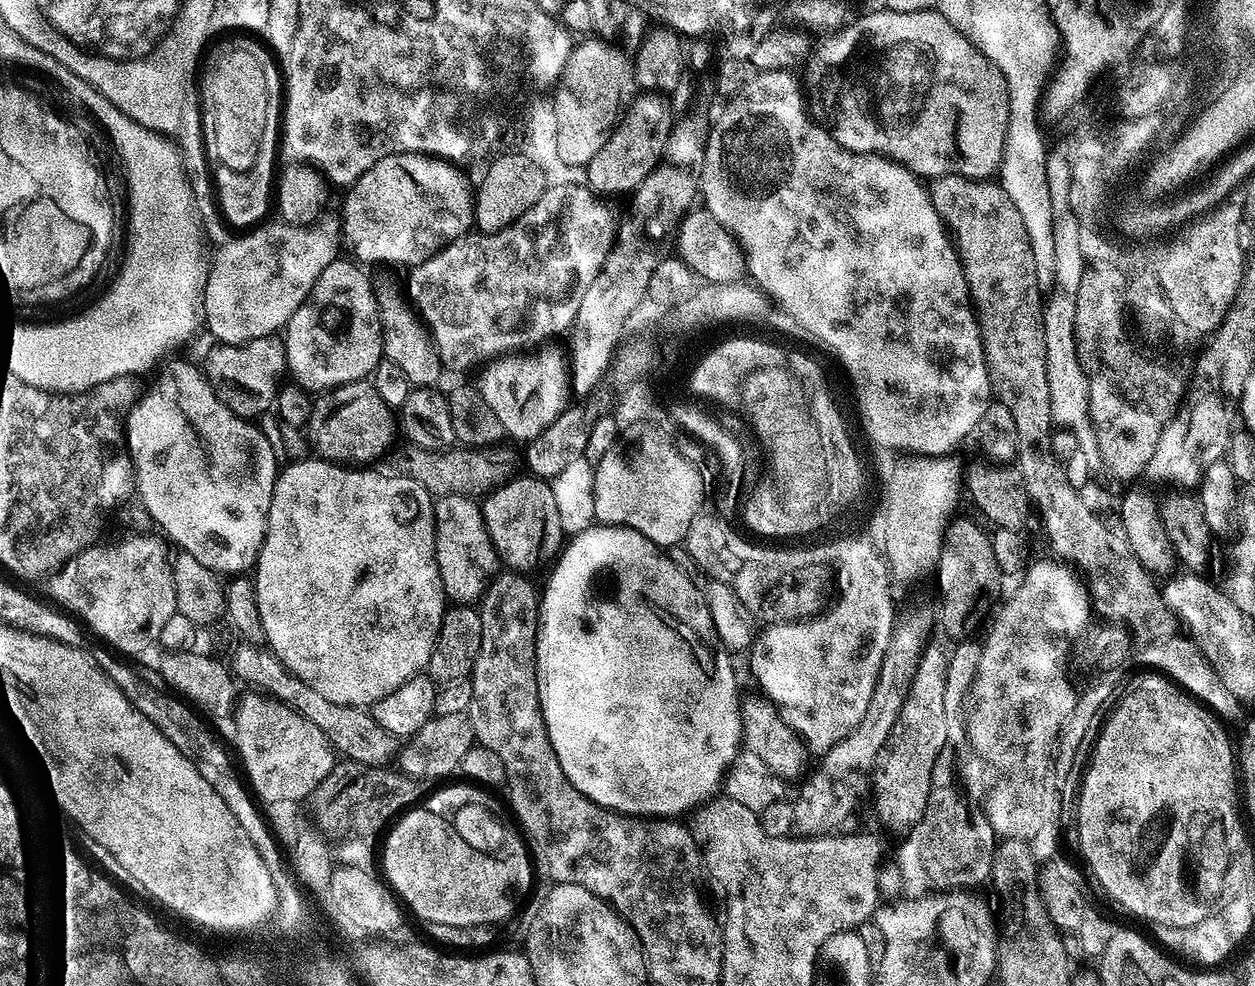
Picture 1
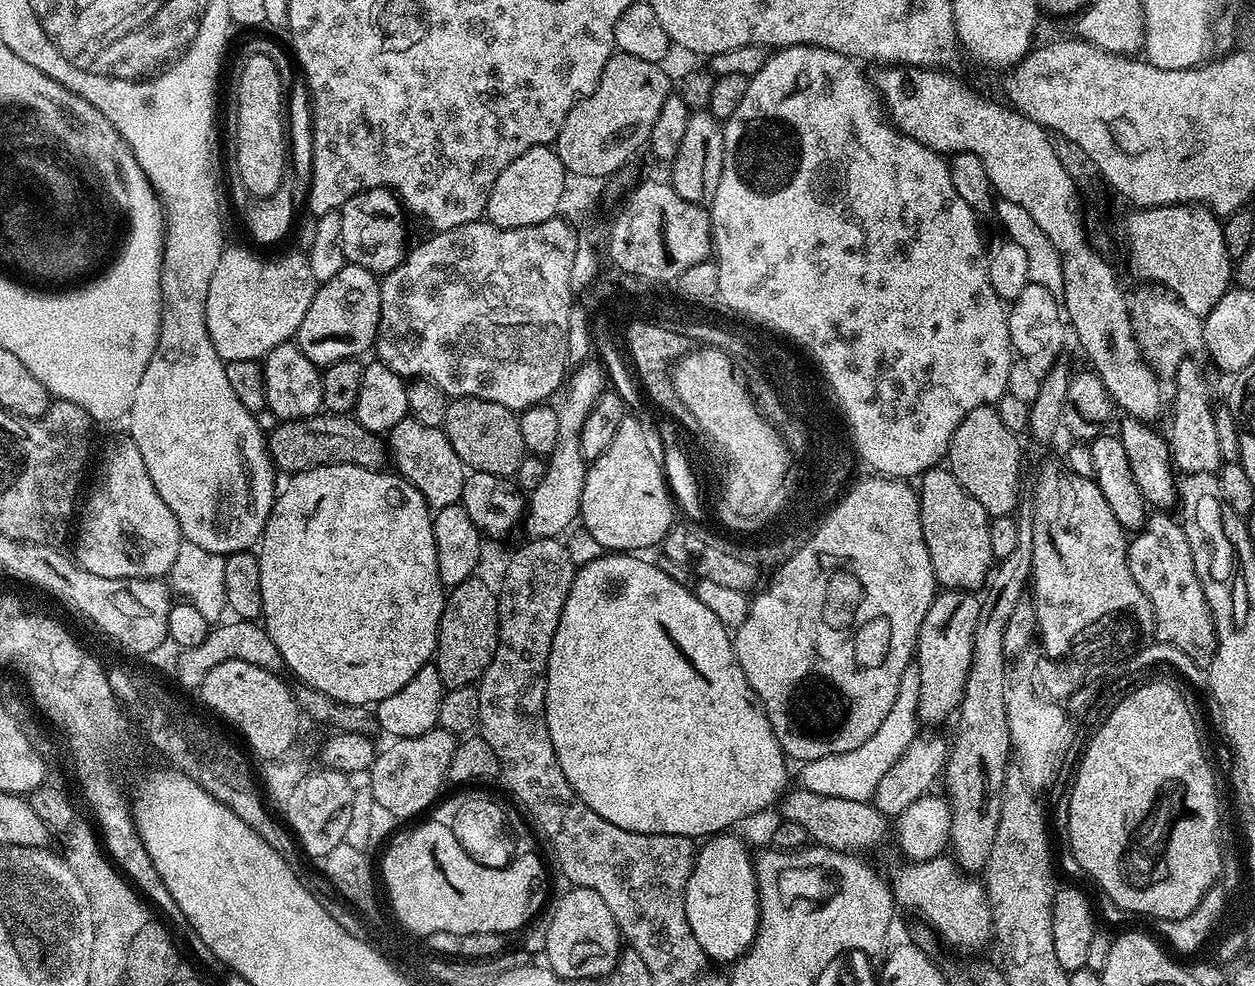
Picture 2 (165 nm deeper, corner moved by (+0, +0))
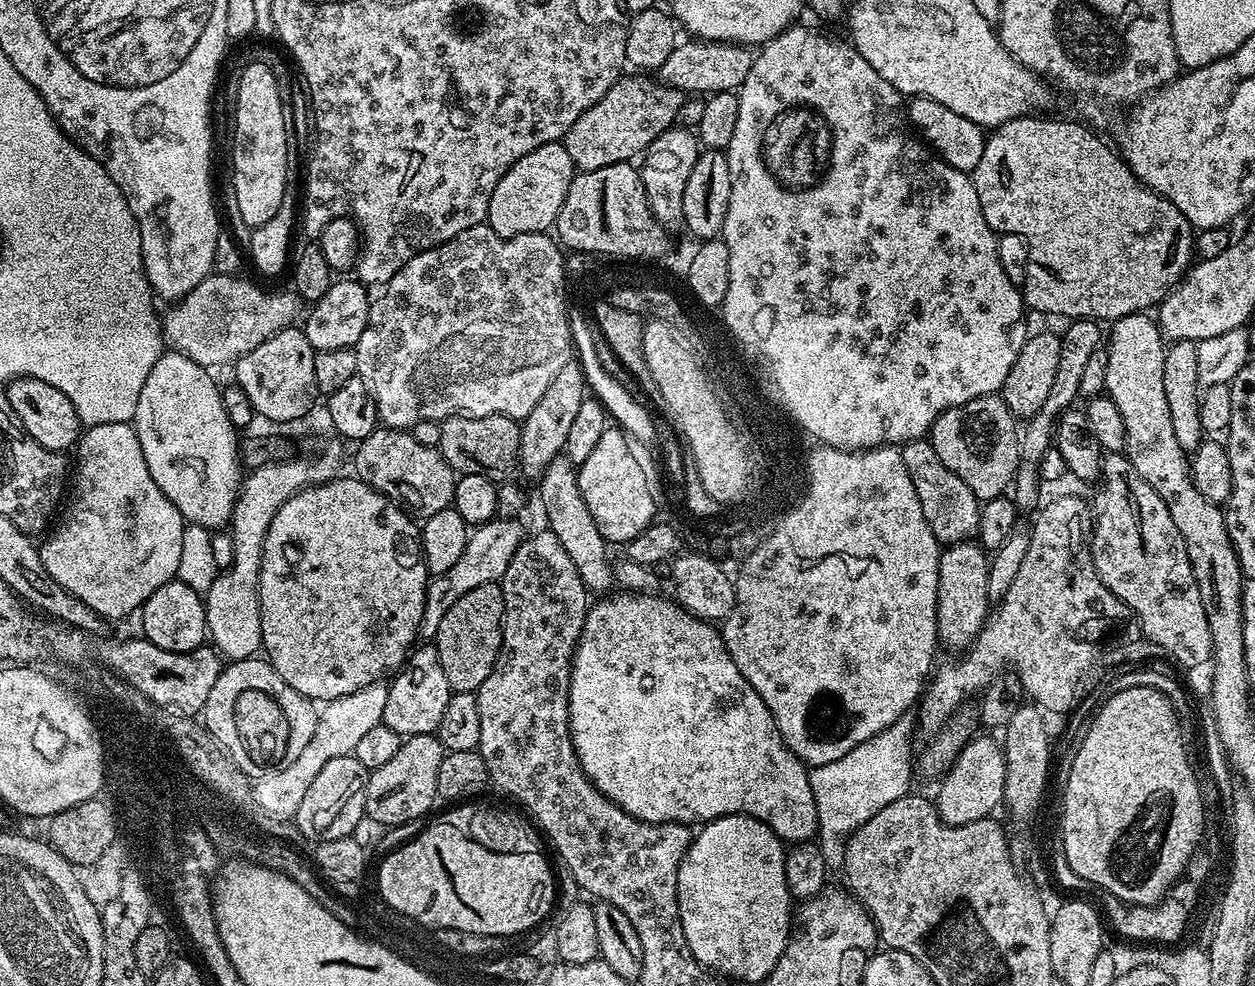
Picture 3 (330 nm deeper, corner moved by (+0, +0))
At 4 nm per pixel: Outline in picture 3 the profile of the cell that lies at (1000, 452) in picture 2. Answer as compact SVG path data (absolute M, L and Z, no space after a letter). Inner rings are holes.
M1000 395L974 398L962 406L946 410L934 422L930 439L938 458L942 458L943 464L954 470L970 490L974 490L977 500L983 502L998 498L1013 487L1021 461L1021 433L1016 417Z

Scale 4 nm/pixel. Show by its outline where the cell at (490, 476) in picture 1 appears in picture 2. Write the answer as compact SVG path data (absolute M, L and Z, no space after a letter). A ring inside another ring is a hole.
M317 414L299 420L282 420L275 426L277 428L273 432L267 433L266 443L268 457L281 473L295 474L318 466L339 464L380 470L385 467L390 456L385 441L377 433L366 430L366 426L348 414Z

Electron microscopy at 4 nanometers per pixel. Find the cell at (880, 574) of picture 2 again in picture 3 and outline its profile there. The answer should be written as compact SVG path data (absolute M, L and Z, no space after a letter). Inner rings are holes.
M885 451L871 452L865 456L848 456L841 452L817 452L812 460L812 475L811 496L808 497L808 500L804 501L804 506L800 508L799 512L796 512L793 516L789 516L787 523L780 528L780 531L776 532L772 540L769 540L768 544L764 544L763 548L760 548L760 551L752 556L752 560L748 561L748 567L744 568L744 575L740 577L740 585L736 588L734 610L722 622L724 645L730 654L730 658L734 658L734 666L738 666L738 670L742 670L746 682L750 682L750 686L754 686L754 690L758 690L758 698L762 698L762 702L766 702L766 706L770 710L770 714L774 718L774 722L778 726L778 730L782 734L782 738L786 742L788 749L808 766L825 764L826 762L838 762L838 758L842 758L842 754L850 754L850 750L854 750L862 742L874 738L874 734L878 734L882 730L889 728L896 720L901 719L907 713L904 711L911 704L913 707L919 701L922 693L925 691L926 681L933 671L934 663L932 664L932 659L936 656L936 648L938 649L938 641L936 639L938 562L940 561L940 553L942 551L942 546L934 538L934 534L930 530L930 522L926 522L926 517L922 514L922 506L918 502L918 494L914 494L914 482L910 478L910 470L906 470L906 462L902 462L899 454Z

